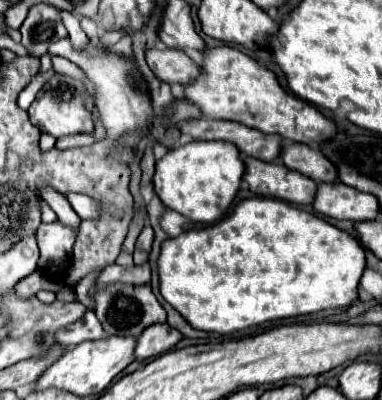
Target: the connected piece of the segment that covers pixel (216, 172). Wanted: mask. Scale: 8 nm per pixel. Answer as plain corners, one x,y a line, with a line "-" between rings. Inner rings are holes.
190,141
156,161
154,189
162,203
196,223
216,223
230,209
244,175
244,159
228,141

